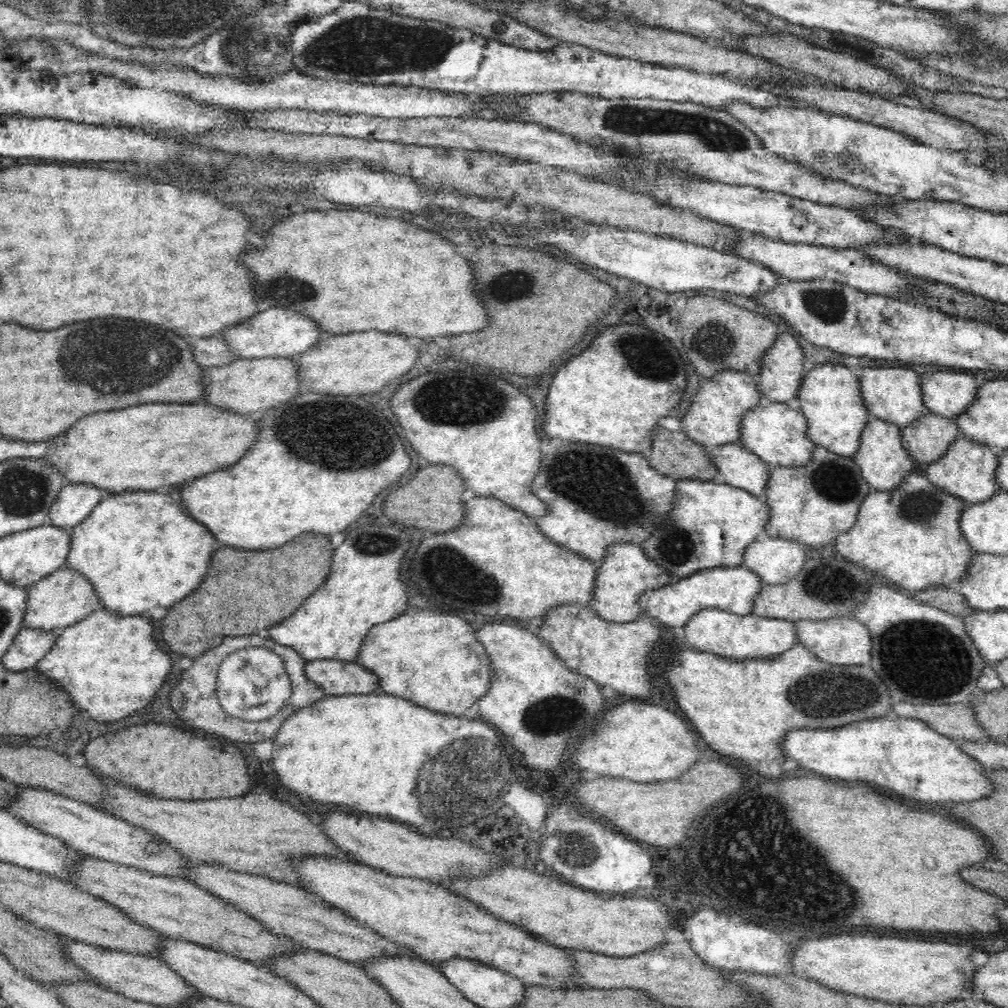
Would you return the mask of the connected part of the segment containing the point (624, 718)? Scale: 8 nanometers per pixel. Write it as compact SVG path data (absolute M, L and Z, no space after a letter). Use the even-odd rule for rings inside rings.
M624 702L606 716L606 720L596 728L594 736L584 740L578 754L578 766L600 774L650 782L676 778L680 770L688 770L688 766L692 768L692 762L698 762L698 758L700 748L684 718L660 706Z

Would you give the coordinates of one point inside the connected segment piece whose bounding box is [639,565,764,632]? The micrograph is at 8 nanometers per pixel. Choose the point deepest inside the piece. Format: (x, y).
(733, 589)

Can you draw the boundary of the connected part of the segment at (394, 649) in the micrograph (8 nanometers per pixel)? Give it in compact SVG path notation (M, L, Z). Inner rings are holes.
M410 608L400 618L374 626L366 636L360 654L357 654L356 662L380 678L384 692L412 700L417 705L430 708L434 712L460 716L462 710L466 712L472 704L476 704L484 696L484 690L488 690L493 680L492 661L489 660L487 652L484 654L484 646L476 642L472 634L476 634L476 630L470 626L470 622L458 616L438 614L430 608Z

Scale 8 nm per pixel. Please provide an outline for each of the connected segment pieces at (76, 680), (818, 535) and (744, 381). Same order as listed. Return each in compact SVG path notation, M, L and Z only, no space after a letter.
M100 608L80 622L65 627L52 650L36 664L40 673L66 690L74 704L80 704L80 708L88 710L90 716L98 722L116 722L146 708L156 698L158 690L164 686L168 674L172 672L172 658L160 650L154 640L154 624L150 622L152 618L134 616L120 618L116 613Z
M817 446L812 450L812 458L806 466L772 468L765 490L765 504L769 506L765 536L798 541L809 548L834 543L838 535L844 534L856 522L861 502L870 491L871 487L863 479L854 458L843 457Z
M736 370L718 371L697 388L696 400L682 420L682 432L707 449L740 443L740 428L744 414L765 401L760 398L757 376Z

